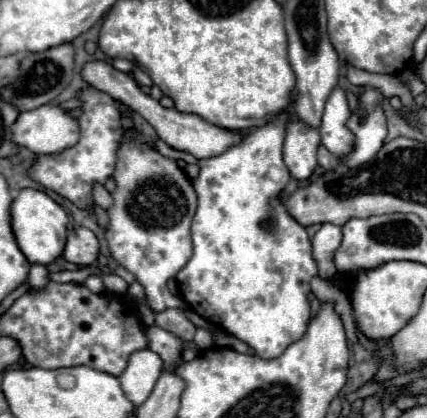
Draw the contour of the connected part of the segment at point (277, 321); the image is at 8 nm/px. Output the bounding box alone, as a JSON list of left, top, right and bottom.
[155,97,317,359]

